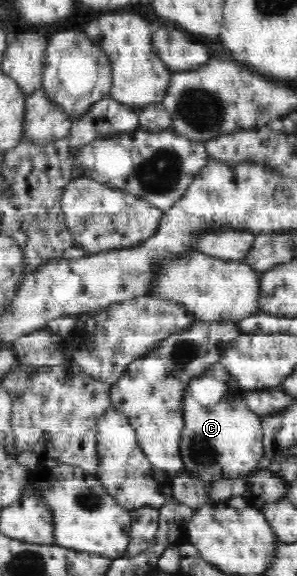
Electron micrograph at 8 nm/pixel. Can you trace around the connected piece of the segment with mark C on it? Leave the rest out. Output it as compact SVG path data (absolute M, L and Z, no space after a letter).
M219 362L189 382L183 394L185 426L181 430L181 446L179 446L185 472L199 480L212 483L221 479L242 478L257 470L259 460L264 457L262 417L249 410L243 400L243 393L244 390Z

